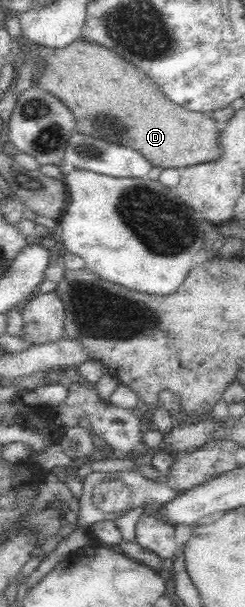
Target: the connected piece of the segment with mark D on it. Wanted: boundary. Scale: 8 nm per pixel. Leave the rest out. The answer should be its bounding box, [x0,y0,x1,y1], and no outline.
[33,38,224,168]

